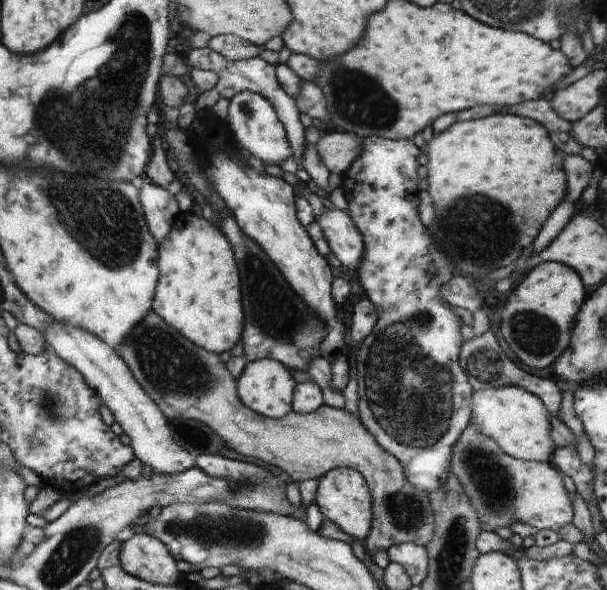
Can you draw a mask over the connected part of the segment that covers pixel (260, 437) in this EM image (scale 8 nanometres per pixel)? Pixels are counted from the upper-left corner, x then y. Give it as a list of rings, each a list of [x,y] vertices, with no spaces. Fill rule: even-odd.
[[[153,310],[125,337],[119,355],[135,376],[135,381],[167,419],[200,421],[237,453],[279,467],[294,482],[317,480],[339,467],[359,471],[371,491],[373,517],[363,545],[373,558],[377,551],[388,550],[397,544],[415,543],[426,547],[433,539],[435,517],[428,494],[412,487],[399,459],[381,449],[356,415],[325,403],[308,414],[291,410],[281,419],[255,414],[238,396],[236,379],[221,357],[185,339]]]

